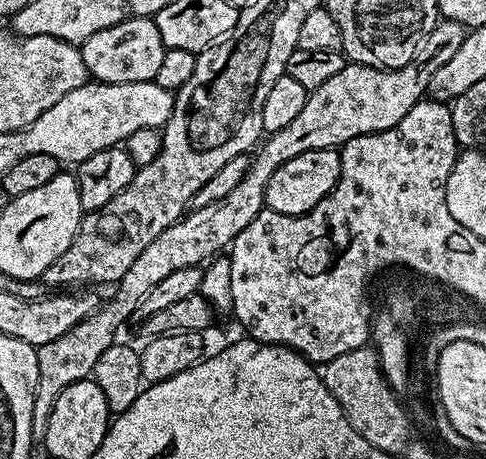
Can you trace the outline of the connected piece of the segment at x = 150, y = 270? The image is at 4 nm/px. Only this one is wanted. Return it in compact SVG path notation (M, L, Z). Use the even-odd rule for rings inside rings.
M441 18L412 62L403 64L397 70L347 64L335 72L331 80L319 84L317 90L310 90L307 104L303 104L299 116L295 116L287 128L268 135L256 147L243 180L235 184L235 189L228 196L223 196L223 200L211 200L211 204L203 204L203 208L198 210L190 209L178 222L163 228L163 232L159 232L159 236L155 236L155 240L151 240L151 244L139 252L131 268L123 272L123 276L112 287L113 295L106 302L104 299L96 312L87 316L87 320L75 324L71 332L51 340L51 344L36 347L39 380L31 412L34 439L44 439L47 420L55 400L59 400L59 392L71 384L86 381L92 375L95 360L99 360L99 356L103 356L103 352L107 352L107 348L113 345L120 335L117 333L121 325L136 315L139 300L143 300L143 296L147 296L155 284L171 276L171 272L179 272L179 268L208 263L224 251L221 250L224 246L225 249L232 247L235 236L239 236L243 228L247 228L247 224L251 224L251 220L255 220L259 212L266 209L267 180L275 176L279 167L308 150L341 148L352 138L376 136L384 130L392 130L395 124L403 120L403 116L411 112L411 108L419 105L428 95L431 76L435 76L435 72L439 72L439 68L443 68L443 64L447 64L455 52L459 52L466 33L467 27L463 24Z

